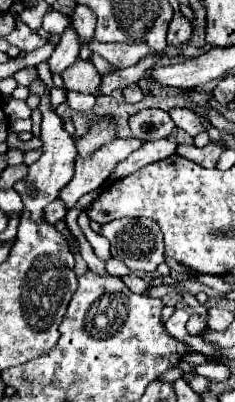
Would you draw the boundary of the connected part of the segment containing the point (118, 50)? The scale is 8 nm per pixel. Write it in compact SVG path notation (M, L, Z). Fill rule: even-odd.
M98 40L90 42L90 50L98 52L102 58L118 66L132 66L146 56L160 54L152 48L146 48L146 44L100 44Z

